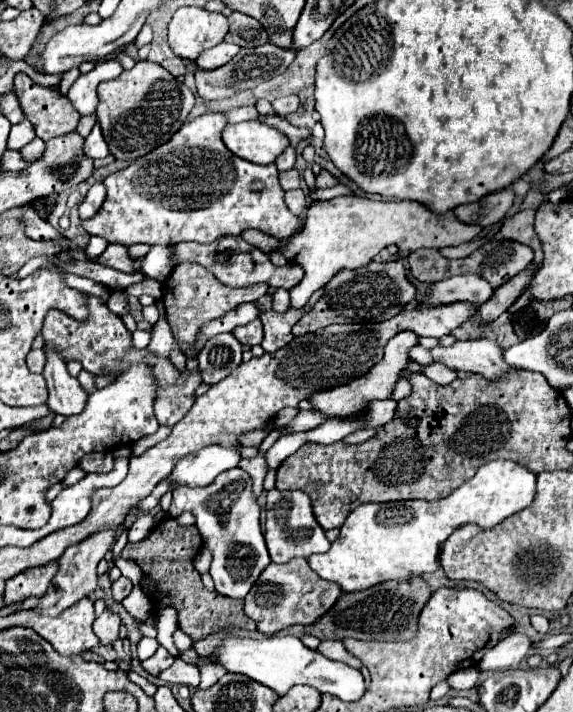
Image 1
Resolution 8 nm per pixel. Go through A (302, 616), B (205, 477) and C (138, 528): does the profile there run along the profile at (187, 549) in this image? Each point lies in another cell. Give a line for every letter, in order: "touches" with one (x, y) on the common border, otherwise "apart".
A: touches (247, 615)
B: apart
C: touches (143, 538)

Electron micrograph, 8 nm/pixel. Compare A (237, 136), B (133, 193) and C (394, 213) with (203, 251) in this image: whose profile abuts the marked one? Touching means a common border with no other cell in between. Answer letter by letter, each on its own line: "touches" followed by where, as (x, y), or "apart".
A: apart
B: touches (206, 243)
C: touches (302, 271)

